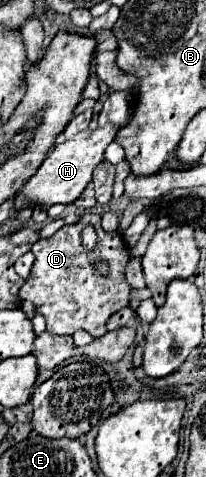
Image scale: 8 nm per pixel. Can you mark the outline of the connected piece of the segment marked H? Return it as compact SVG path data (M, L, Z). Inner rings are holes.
M104 125L94 131L86 129L76 137L72 137L70 141L56 145L48 153L44 163L38 167L36 175L18 193L16 209L22 209L26 205L42 205L44 209L48 209L54 203L64 203L64 205L74 203L80 197L82 189L92 181L92 171L96 169L98 163L104 161L104 151L114 141L118 131L120 131L120 125Z

